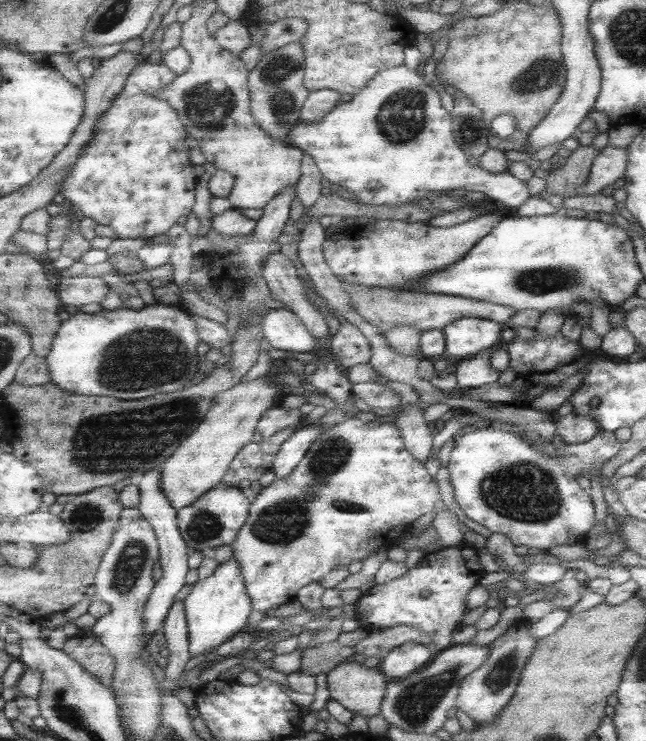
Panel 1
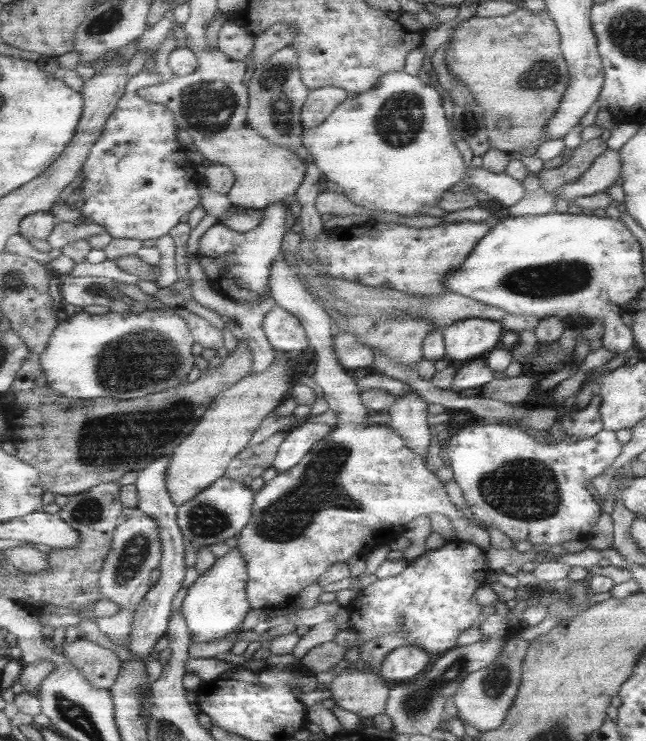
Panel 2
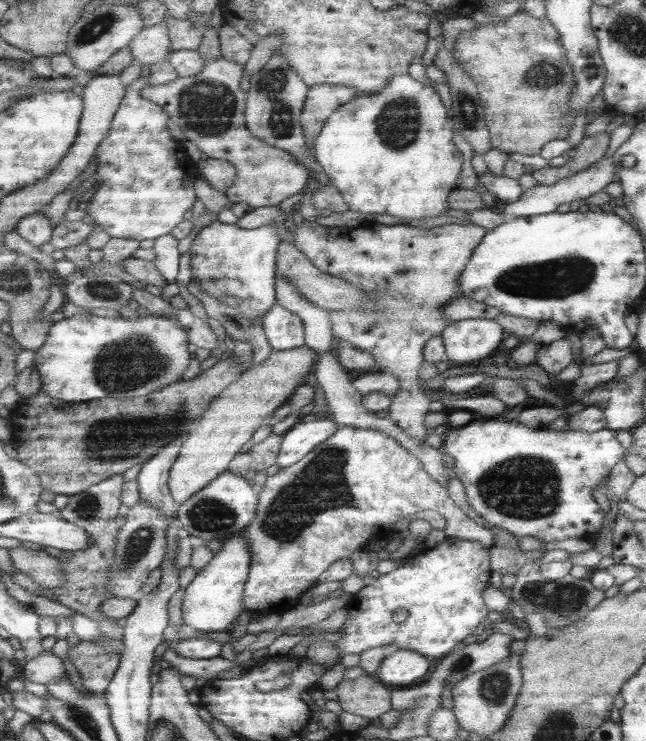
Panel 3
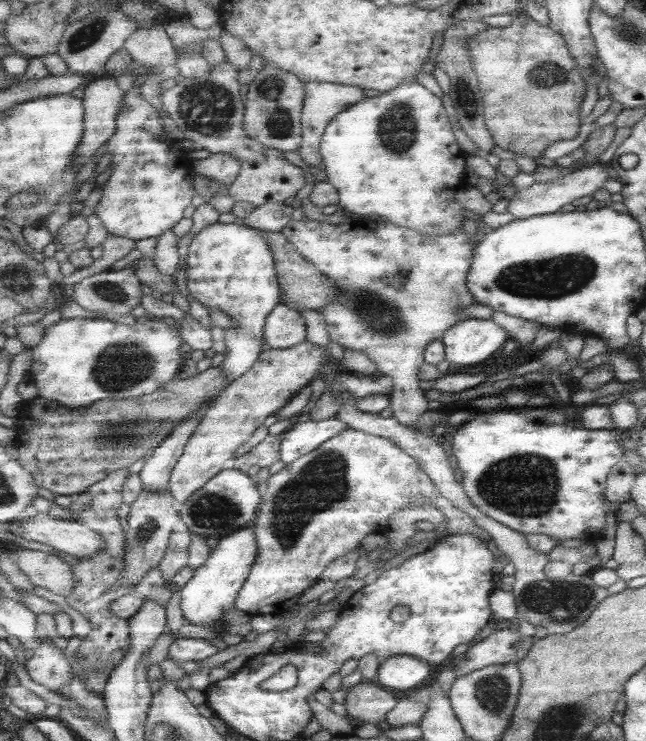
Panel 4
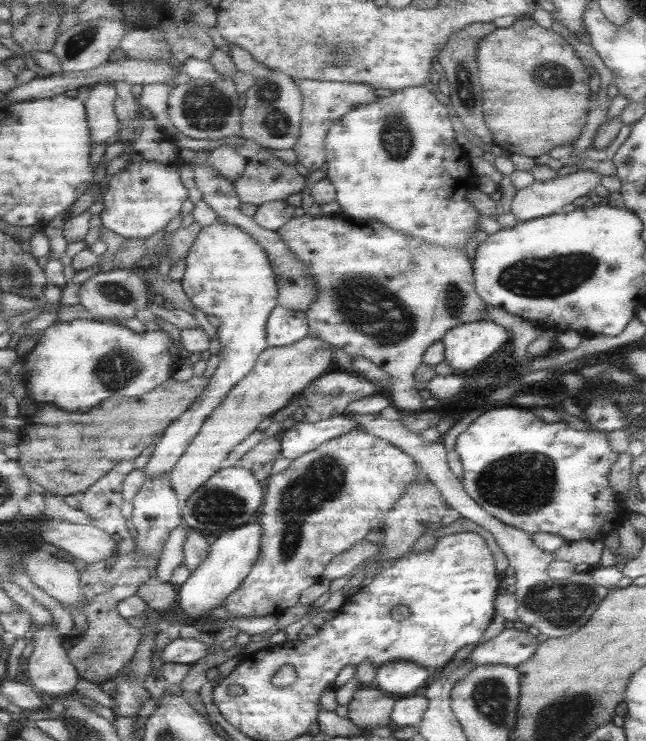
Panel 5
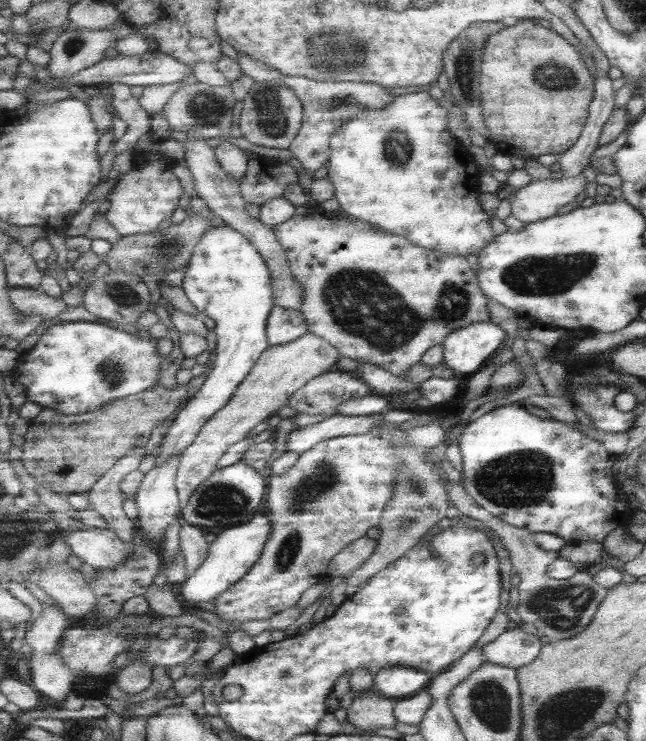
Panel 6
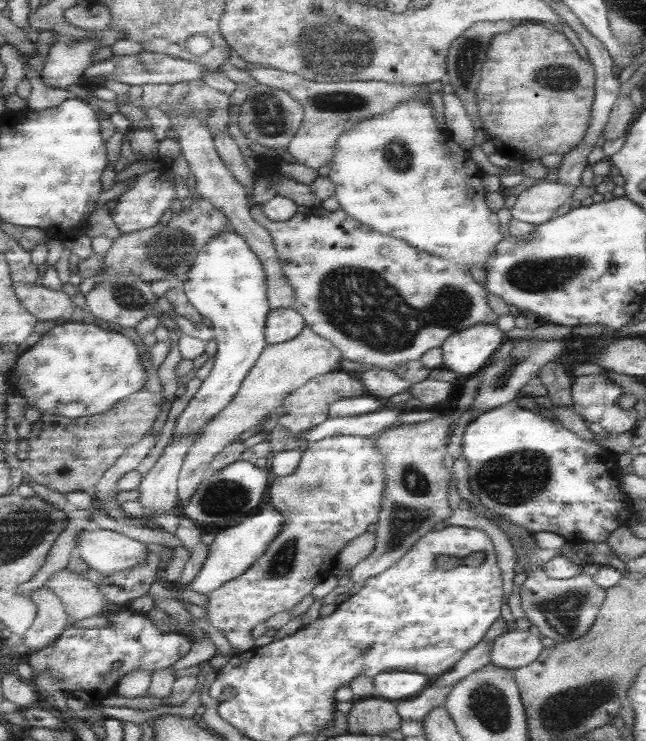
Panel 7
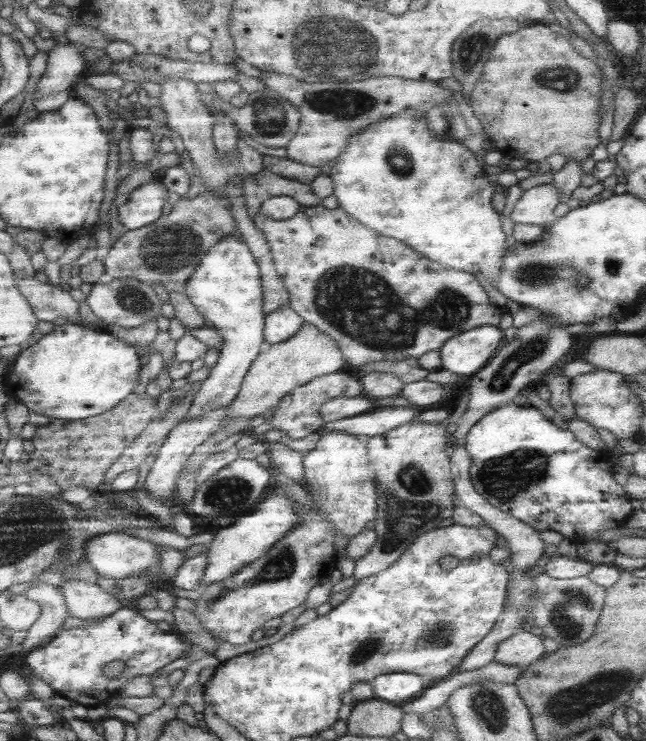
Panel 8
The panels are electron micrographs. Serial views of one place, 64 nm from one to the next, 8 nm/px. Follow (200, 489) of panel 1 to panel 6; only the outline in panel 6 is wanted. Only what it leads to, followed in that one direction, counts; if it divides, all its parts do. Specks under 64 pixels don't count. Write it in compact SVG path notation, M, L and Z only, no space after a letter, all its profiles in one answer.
M309 331L294 341L269 346L265 350L231 401L203 426L198 438L180 456L177 488L183 506L190 501L199 486L219 469L219 460L224 458L230 447L256 432L259 424L265 423L277 414L279 408L288 405L291 394L301 389L307 381L321 372L327 372L337 360L337 351L336 347Z

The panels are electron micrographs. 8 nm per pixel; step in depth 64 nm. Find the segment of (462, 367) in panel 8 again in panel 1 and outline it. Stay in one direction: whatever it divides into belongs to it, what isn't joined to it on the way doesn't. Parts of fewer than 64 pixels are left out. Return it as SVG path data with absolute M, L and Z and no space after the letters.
M460 318L441 330L444 336L444 354L466 359L500 340L503 326L482 318Z

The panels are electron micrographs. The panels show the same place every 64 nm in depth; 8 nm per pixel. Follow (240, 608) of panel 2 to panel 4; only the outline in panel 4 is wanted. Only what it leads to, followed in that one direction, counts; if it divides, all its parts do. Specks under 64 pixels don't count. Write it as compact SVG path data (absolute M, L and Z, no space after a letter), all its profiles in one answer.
M246 526L229 535L219 541L219 545L212 550L211 557L201 568L193 570L193 576L181 589L181 607L190 624L221 631L226 626L223 622L225 612L235 609L239 590L242 590L254 568L258 557L255 528Z

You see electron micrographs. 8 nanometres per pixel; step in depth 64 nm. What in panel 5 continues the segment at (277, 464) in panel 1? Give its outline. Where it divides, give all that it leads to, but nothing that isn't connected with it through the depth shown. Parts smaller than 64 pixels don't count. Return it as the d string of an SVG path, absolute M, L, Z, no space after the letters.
M335 416L318 422L299 422L282 434L282 457L293 461L305 455L323 442L356 430L356 425L343 416Z

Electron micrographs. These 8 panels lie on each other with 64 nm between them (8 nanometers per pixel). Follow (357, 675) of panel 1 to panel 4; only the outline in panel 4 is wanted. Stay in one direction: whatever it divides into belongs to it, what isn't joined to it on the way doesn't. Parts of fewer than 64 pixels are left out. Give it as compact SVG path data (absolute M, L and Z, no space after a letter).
M373 681L355 684L346 689L343 708L361 724L377 724L385 720L385 713L395 706L397 699L389 691L378 687Z

